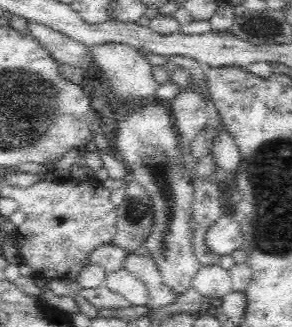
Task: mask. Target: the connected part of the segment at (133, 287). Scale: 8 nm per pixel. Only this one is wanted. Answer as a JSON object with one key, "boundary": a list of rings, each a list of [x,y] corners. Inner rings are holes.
{"boundary":[[[125,268],[108,273],[104,285],[109,290],[122,295],[130,305],[145,305],[148,303],[148,287],[135,274]]]}

